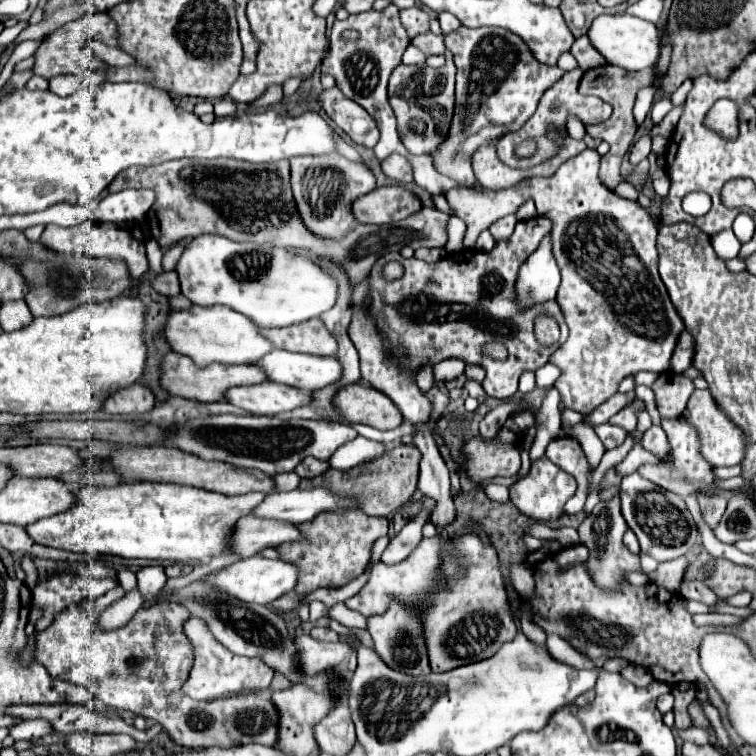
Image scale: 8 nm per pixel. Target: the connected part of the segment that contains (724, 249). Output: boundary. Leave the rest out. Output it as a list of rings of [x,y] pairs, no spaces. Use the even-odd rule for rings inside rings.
[[[725,229],[723,233],[711,237],[713,241],[713,247],[715,247],[715,253],[721,261],[729,261],[733,257],[739,255],[739,249],[741,249],[741,243],[737,241],[737,237],[733,235],[731,229]]]

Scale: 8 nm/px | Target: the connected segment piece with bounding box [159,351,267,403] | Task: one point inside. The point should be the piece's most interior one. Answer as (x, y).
(179, 376)

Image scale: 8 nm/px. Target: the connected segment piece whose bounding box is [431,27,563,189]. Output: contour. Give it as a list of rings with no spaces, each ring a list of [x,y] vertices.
[[[461,27],[445,35],[445,47],[453,53],[457,65],[455,113],[447,141],[431,155],[433,165],[441,175],[457,181],[459,187],[481,189],[471,167],[473,153],[511,131],[519,131],[535,113],[543,91],[559,81],[563,71],[539,63],[517,35],[499,27]]]

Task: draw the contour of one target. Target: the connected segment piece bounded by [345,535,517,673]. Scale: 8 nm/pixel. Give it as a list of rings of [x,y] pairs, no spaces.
[[[463,535],[459,539],[453,539],[453,543],[445,547],[455,553],[459,561],[467,567],[467,575],[463,579],[441,587],[437,581],[441,565],[439,539],[421,539],[419,545],[409,553],[409,557],[403,559],[403,563],[375,563],[371,567],[365,587],[345,601],[347,607],[363,613],[365,617],[385,613],[389,605],[389,595],[397,595],[409,605],[419,605],[425,623],[429,663],[431,669],[437,673],[489,659],[493,653],[497,653],[501,645],[513,641],[517,633],[495,549],[483,543],[477,535]]]

